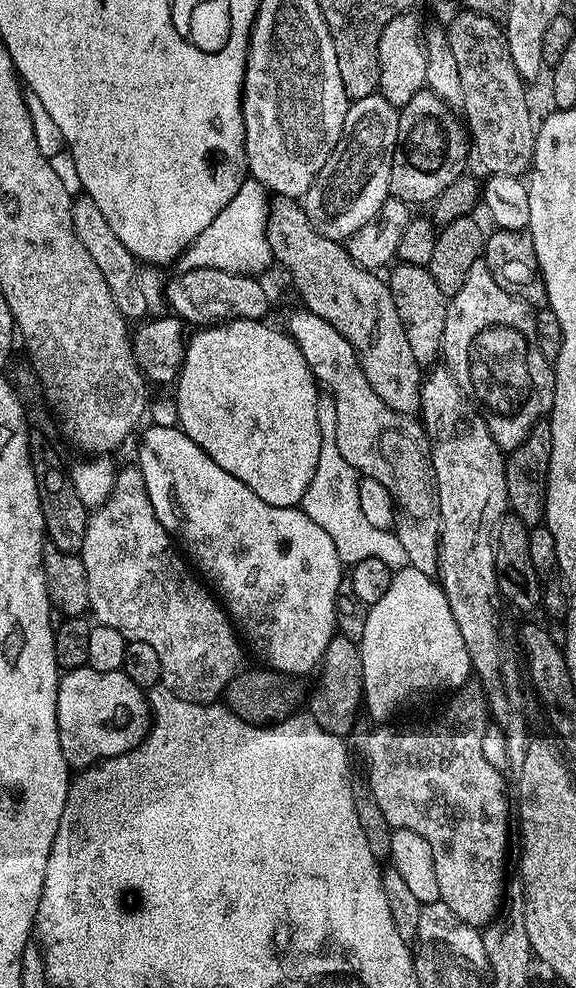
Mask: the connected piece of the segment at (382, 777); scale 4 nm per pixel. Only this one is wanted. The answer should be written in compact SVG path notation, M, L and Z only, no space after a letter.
M465 686L455 693L456 696L444 708L441 716L436 716L433 720L428 720L425 724L420 724L417 728L388 728L392 726L376 726L368 733L368 741L364 747L363 759L366 761L366 771L370 790L374 794L374 802L382 806L382 814L386 814L386 822L393 830L414 830L418 838L426 838L430 846L430 854L434 858L434 874L438 874L438 894L439 903L450 906L450 910L462 922L473 926L483 926L493 919L497 911L496 899L500 896L500 875L504 872L504 851L508 848L508 808L510 812L510 800L508 804L508 792L510 796L510 784L504 781L505 773L499 768L490 766L486 762L486 754L482 754L482 738L490 726L488 714L488 703L484 700L484 694L476 686Z

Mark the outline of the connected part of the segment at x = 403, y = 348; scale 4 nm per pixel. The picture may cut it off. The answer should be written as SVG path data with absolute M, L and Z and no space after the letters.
M271 197L266 238L270 242L273 261L288 271L304 303L301 305L330 322L330 326L350 342L370 386L374 386L374 394L378 394L390 410L398 410L404 416L419 413L422 365L414 358L414 350L410 350L402 318L398 318L398 306L394 306L387 283L381 277L379 280L373 269L358 266L341 241L318 234L310 218L306 218L306 210L299 199Z

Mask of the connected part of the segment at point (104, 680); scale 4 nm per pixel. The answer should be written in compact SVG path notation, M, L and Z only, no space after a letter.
M87 666L65 671L58 686L58 742L66 758L69 769L87 770L101 758L117 756L129 752L143 742L152 727L152 713L145 689L138 687L123 670L118 672L99 672Z

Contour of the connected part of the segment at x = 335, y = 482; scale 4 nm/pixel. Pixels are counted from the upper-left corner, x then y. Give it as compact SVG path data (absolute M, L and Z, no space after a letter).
M331 395L320 396L318 402L318 426L320 427L320 449L318 450L318 466L314 470L314 478L310 478L310 486L302 501L302 510L326 534L330 534L330 542L334 542L334 550L338 550L341 565L351 566L362 562L365 556L364 544L360 540L348 540L352 536L351 528L364 524L362 506L358 506L358 486L361 477L354 466L342 458L342 450L338 450L336 441L336 411Z

